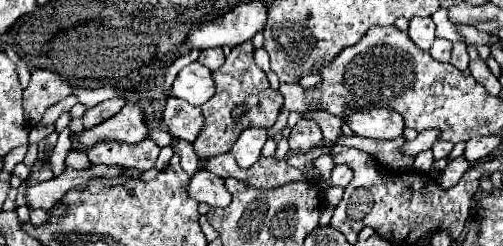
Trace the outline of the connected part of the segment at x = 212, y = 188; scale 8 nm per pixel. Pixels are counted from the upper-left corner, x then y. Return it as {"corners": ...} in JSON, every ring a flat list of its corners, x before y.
{"corners":[[204,169,200,173,196,173,196,177,190,179,188,193,192,199,206,203,210,207,228,207,232,201,228,189,224,187,224,179,212,175]]}

